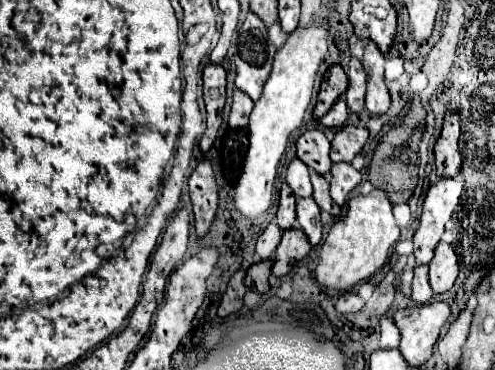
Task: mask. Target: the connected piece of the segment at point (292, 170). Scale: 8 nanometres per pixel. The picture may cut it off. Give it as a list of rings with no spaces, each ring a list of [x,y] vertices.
[[[297,157],[289,163],[285,181],[287,181],[287,185],[293,189],[293,195],[295,195],[295,197],[311,197],[313,187],[311,187],[309,175],[311,175],[311,173],[309,173],[309,167],[307,167],[303,161],[299,161]]]

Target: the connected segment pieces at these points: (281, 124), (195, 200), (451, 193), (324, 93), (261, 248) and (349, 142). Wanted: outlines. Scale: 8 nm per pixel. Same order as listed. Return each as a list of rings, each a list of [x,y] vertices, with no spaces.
[[[323,23],[323,25],[309,25],[295,29],[289,35],[285,47],[275,55],[273,71],[265,83],[263,95],[255,103],[249,115],[249,127],[247,127],[249,147],[233,195],[235,209],[247,219],[263,215],[271,205],[277,165],[285,153],[291,131],[295,131],[303,121],[305,109],[311,101],[313,81],[325,53],[327,53],[327,25]]]
[[[203,159],[191,173],[189,189],[195,215],[195,233],[201,239],[203,235],[207,235],[217,213],[217,183],[209,159]]]
[[[461,175],[455,179],[441,179],[429,187],[423,201],[419,229],[413,235],[413,255],[417,265],[425,265],[433,259],[433,249],[445,231],[445,223],[451,219],[451,213],[459,203],[461,191]]]
[[[333,65],[327,69],[321,89],[319,89],[319,97],[317,97],[317,105],[313,111],[315,119],[321,119],[331,105],[341,97],[341,93],[347,89],[347,75],[339,65]]]
[[[269,223],[263,235],[257,239],[257,253],[261,259],[273,259],[273,253],[281,241],[283,231],[277,227],[277,223]]]
[[[345,125],[339,129],[331,141],[331,161],[339,163],[351,163],[351,159],[363,149],[365,141],[369,137],[369,131],[365,127],[355,127],[355,125]]]

